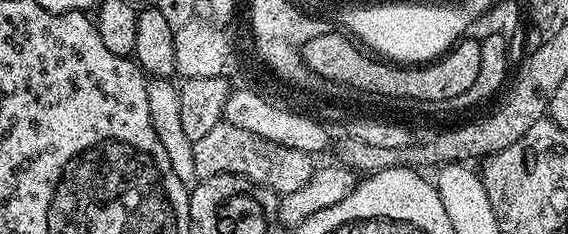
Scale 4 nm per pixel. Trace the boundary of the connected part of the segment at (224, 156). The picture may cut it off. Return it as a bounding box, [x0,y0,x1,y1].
[192,120,316,196]

